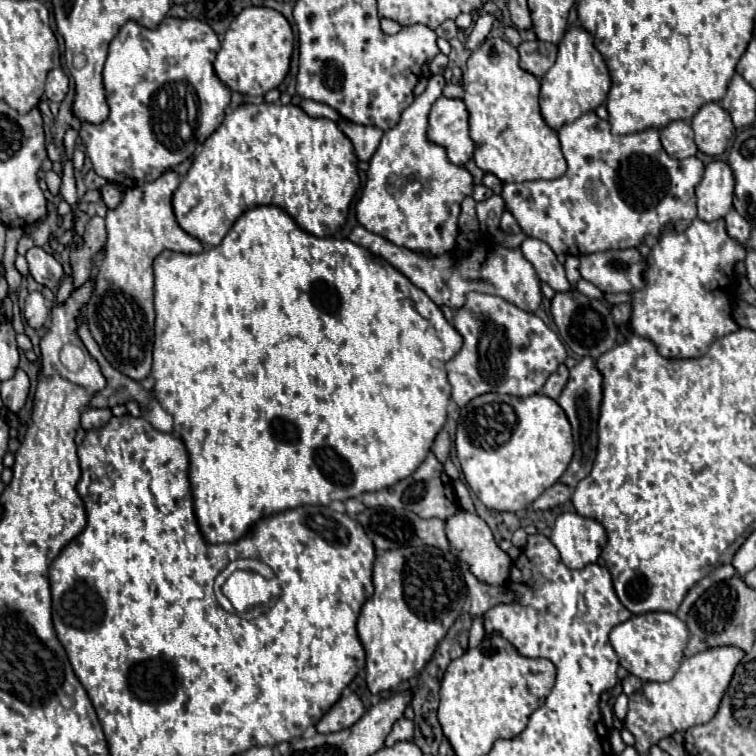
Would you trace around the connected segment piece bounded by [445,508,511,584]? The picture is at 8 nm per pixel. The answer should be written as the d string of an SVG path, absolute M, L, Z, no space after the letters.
M459 508L453 516L445 520L445 534L453 548L459 550L459 558L469 564L471 572L487 584L503 584L507 582L507 570L511 570L511 558L497 546L489 526L477 512L467 512L465 508Z

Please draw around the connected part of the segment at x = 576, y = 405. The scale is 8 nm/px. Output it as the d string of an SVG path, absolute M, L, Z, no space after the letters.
M583 358L575 368L571 368L571 378L567 386L563 388L563 394L559 396L557 404L565 410L571 426L573 426L573 438L575 438L575 454L565 470L565 474L559 478L561 484L575 488L589 472L595 460L597 450L597 420L599 420L599 404L601 404L601 374L595 368L595 362L591 358Z

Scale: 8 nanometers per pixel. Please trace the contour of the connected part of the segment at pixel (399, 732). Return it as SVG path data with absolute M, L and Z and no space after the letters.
M407 718L395 722L391 734L385 740L385 746L393 746L395 742L403 742L403 740L413 740L413 722Z

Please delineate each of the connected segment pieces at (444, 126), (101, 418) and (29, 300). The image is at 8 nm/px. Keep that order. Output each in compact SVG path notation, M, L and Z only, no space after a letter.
M437 98L429 112L427 138L447 150L447 158L455 166L467 166L473 160L475 142L469 134L469 114L461 98Z
M89 408L81 416L81 426L85 430L99 430L99 426L105 426L111 418L111 410L99 410L99 408Z
M29 292L23 306L23 318L31 328L43 328L49 318L49 304L41 292Z

